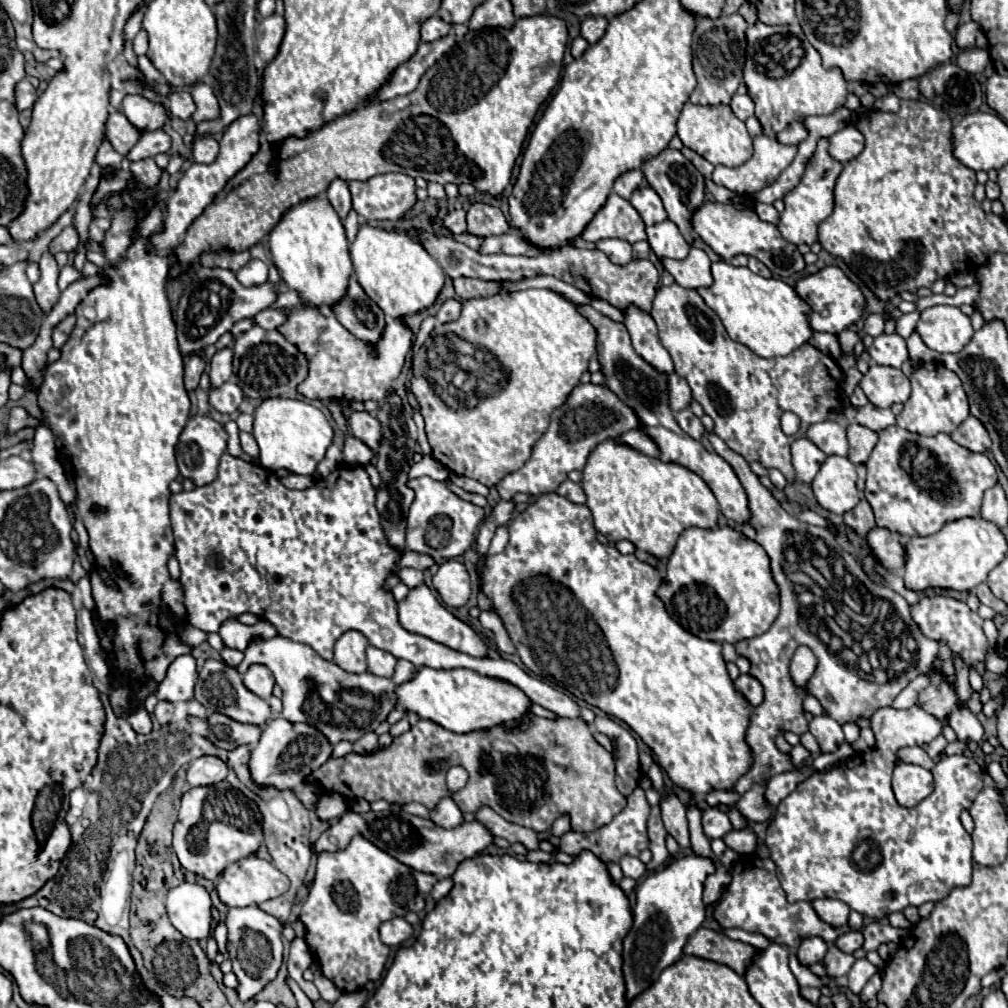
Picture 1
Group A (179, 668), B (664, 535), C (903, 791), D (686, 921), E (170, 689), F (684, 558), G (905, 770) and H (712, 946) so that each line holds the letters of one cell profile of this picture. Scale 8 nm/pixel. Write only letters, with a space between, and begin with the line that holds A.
A E
B
C G
D
F
H

